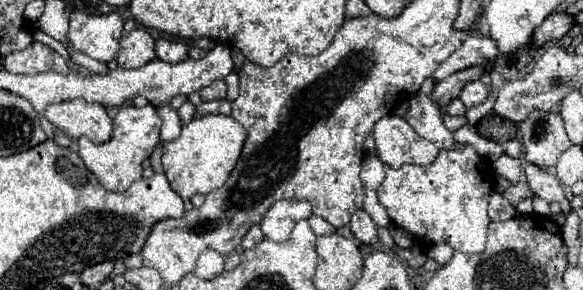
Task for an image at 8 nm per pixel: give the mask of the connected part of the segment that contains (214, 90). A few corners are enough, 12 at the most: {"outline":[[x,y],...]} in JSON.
{"outline":[[218,80],[202,88],[202,100],[226,98],[226,84]]}

